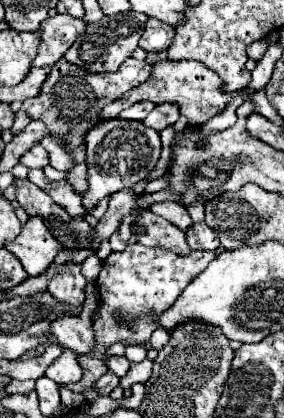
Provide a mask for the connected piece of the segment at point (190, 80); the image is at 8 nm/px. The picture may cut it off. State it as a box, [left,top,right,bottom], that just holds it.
[104,60,238,124]

